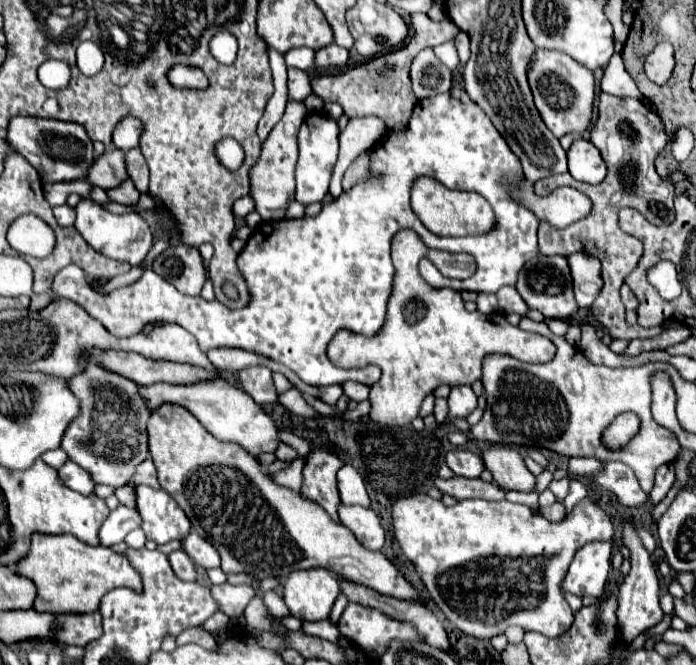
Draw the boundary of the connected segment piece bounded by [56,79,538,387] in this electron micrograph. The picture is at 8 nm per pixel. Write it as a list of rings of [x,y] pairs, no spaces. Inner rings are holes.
[[[454,79],[450,91],[418,101],[408,129],[404,133],[388,133],[388,139],[382,137],[370,151],[372,151],[370,177],[354,185],[350,191],[342,193],[340,199],[326,203],[316,217],[264,221],[254,229],[252,237],[248,239],[246,247],[242,249],[236,261],[240,275],[242,279],[246,279],[250,291],[250,301],[242,309],[228,309],[220,301],[204,301],[202,297],[184,295],[176,287],[172,287],[172,283],[156,275],[152,269],[146,269],[136,283],[114,289],[106,297],[100,297],[90,289],[88,277],[82,273],[82,269],[76,265],[68,265],[56,275],[56,297],[76,301],[116,337],[138,335],[148,323],[150,325],[176,323],[196,337],[200,351],[204,353],[220,347],[244,349],[286,365],[308,385],[334,385],[334,383],[342,385],[344,381],[352,379],[370,387],[380,379],[380,367],[376,365],[366,365],[356,369],[336,367],[328,359],[326,347],[334,339],[334,335],[342,329],[372,337],[384,325],[386,307],[388,307],[386,303],[392,295],[392,283],[394,283],[390,239],[396,235],[396,231],[414,229],[430,249],[444,249],[450,253],[470,253],[476,259],[476,275],[462,281],[444,277],[430,261],[420,261],[420,275],[434,289],[450,287],[454,291],[496,293],[504,285],[516,285],[522,265],[538,255],[538,241],[536,241],[538,219],[536,215],[532,215],[532,211],[516,203],[510,195],[510,189],[524,179],[520,161],[516,159],[516,155],[512,153],[504,137],[496,131],[488,115],[476,103],[472,103],[470,95],[464,91],[458,79]],[[420,175],[430,175],[440,183],[444,183],[448,189],[476,191],[482,197],[486,197],[488,203],[492,203],[496,215],[494,227],[488,233],[476,237],[438,237],[430,233],[410,207],[410,185]]]

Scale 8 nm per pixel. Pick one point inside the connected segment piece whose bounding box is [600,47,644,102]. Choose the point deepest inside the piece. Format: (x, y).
(616, 80)

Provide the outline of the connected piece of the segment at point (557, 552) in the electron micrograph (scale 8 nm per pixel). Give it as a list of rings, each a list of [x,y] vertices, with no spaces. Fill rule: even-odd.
[[[418,493],[396,501],[392,507],[392,519],[396,541],[414,567],[418,567],[418,575],[422,577],[434,603],[450,623],[478,639],[502,635],[512,625],[518,625],[524,631],[542,633],[550,639],[564,635],[568,627],[572,627],[574,613],[564,599],[560,583],[580,547],[592,541],[610,541],[614,535],[610,515],[588,497],[584,497],[562,521],[550,523],[538,511],[506,499],[468,499],[446,507],[442,501]]]

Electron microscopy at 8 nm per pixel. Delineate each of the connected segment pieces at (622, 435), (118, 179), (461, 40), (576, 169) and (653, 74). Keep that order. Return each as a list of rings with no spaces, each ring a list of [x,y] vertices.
[[[634,413],[618,415],[603,433],[603,443],[611,449],[625,446],[639,431],[640,417]]]
[[[112,149],[94,159],[92,167],[88,169],[86,181],[96,187],[110,189],[110,187],[120,185],[126,177],[128,175],[124,167],[124,153],[120,149]]]
[[[460,31],[460,33],[456,35],[454,43],[456,43],[456,49],[458,49],[458,57],[460,57],[460,65],[466,65],[466,61],[470,59],[470,39],[468,39],[468,35]]]
[[[578,137],[568,149],[568,171],[584,183],[600,183],[606,177],[606,165],[592,141]]]
[[[660,43],[646,59],[646,75],[650,81],[656,85],[662,85],[670,79],[672,69],[674,69],[674,55],[672,55],[672,45],[670,43]]]

